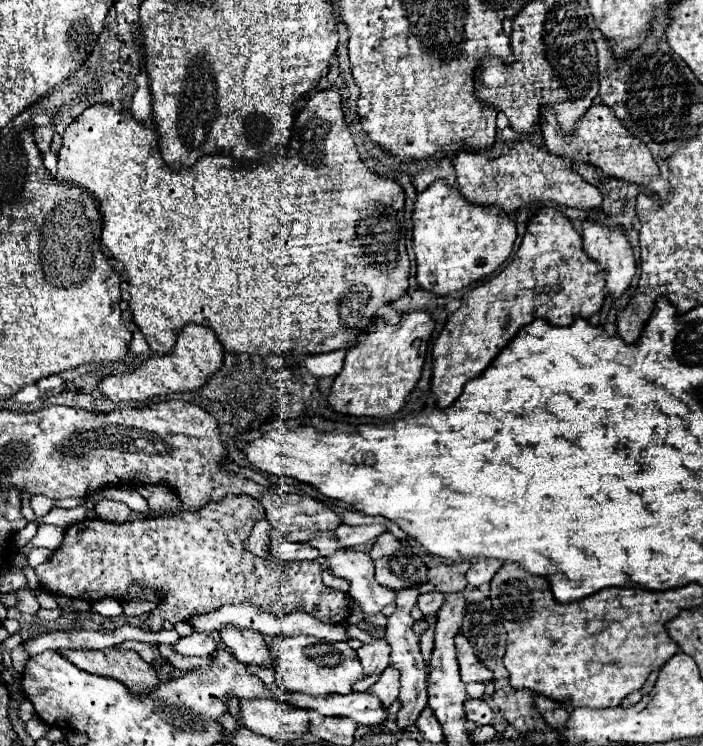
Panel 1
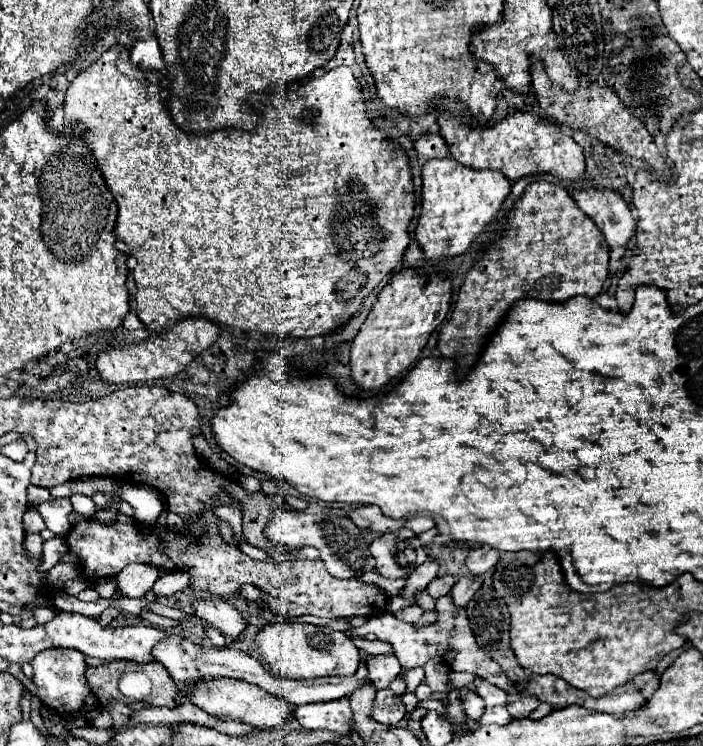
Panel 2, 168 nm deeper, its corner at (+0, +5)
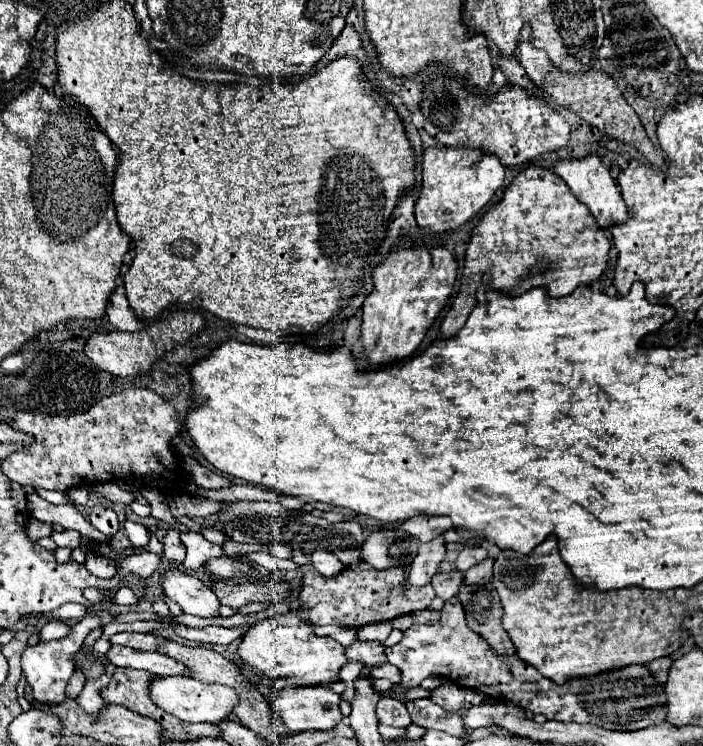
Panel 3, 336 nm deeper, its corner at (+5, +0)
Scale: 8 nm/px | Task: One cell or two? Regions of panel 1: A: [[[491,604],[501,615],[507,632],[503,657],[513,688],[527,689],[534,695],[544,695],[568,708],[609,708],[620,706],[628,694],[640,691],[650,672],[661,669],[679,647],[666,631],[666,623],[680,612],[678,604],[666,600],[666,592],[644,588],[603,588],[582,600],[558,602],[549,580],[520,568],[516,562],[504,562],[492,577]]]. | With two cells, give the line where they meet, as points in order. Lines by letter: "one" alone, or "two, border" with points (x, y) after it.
A: one

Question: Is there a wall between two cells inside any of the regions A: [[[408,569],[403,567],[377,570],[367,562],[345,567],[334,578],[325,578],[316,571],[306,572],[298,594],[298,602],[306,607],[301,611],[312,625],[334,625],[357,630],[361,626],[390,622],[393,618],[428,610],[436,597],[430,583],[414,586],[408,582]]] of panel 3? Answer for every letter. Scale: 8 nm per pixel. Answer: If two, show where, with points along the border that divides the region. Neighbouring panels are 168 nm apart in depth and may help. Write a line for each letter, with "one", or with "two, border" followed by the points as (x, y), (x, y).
A: one

